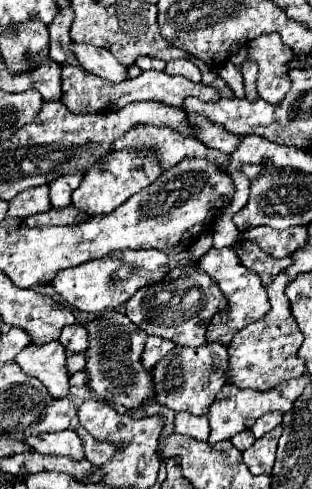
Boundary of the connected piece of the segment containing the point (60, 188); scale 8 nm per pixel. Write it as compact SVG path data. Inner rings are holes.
M73 173L73 175L63 175L55 181L51 181L49 189L51 189L53 207L57 207L57 209L69 207L71 205L71 193L79 187L81 179L83 179L83 173Z

